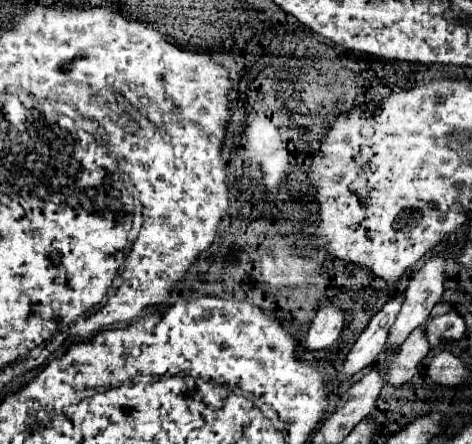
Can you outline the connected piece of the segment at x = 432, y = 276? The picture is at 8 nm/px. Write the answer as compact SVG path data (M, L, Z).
M437 256L431 258L417 274L413 274L409 288L405 292L401 312L397 314L397 320L389 330L389 338L383 348L385 352L395 352L405 342L405 338L429 318L433 306L441 302L445 280L443 266L445 258Z

